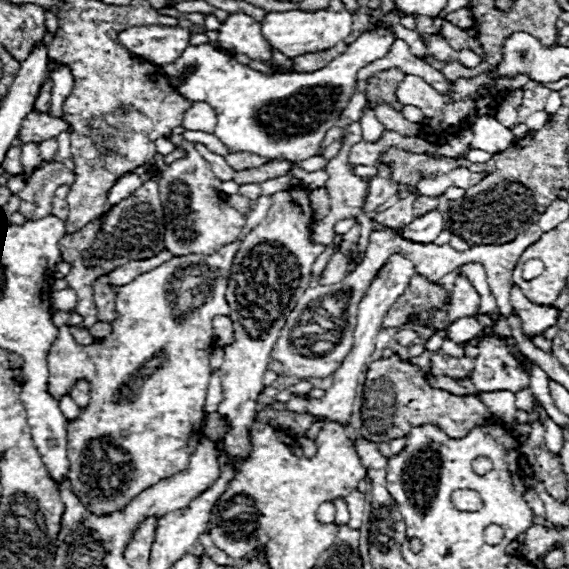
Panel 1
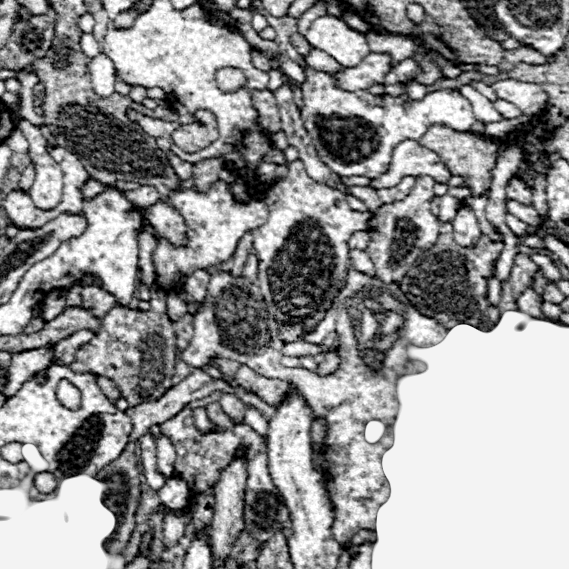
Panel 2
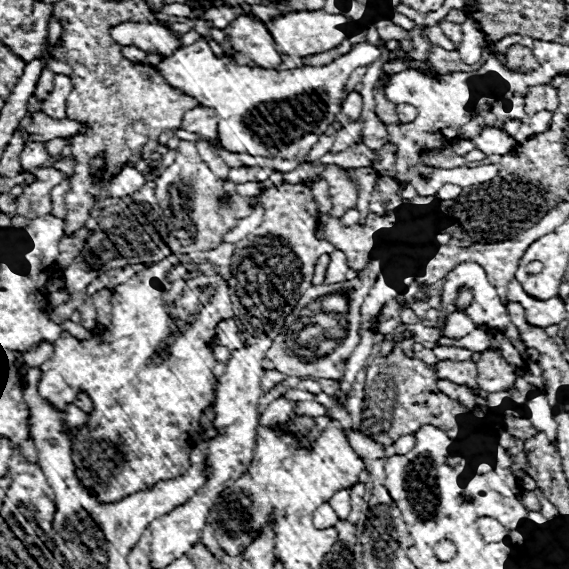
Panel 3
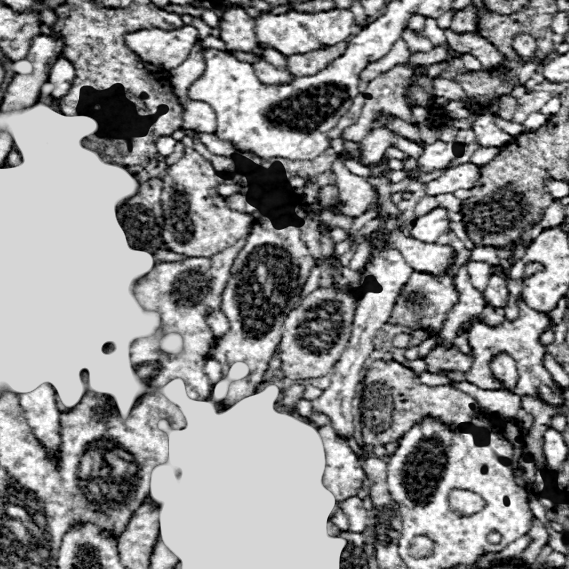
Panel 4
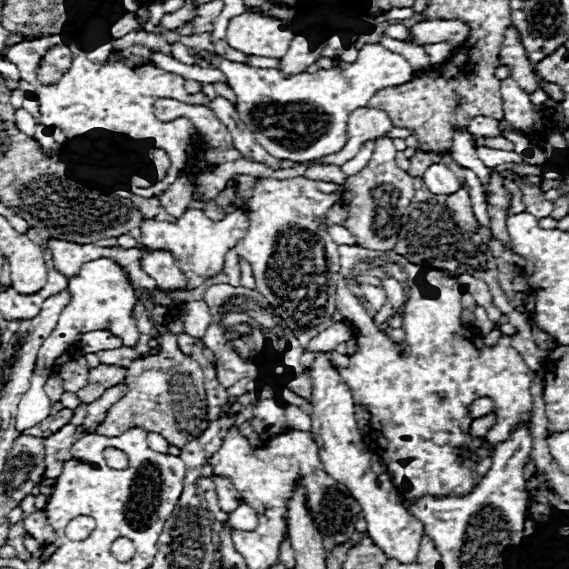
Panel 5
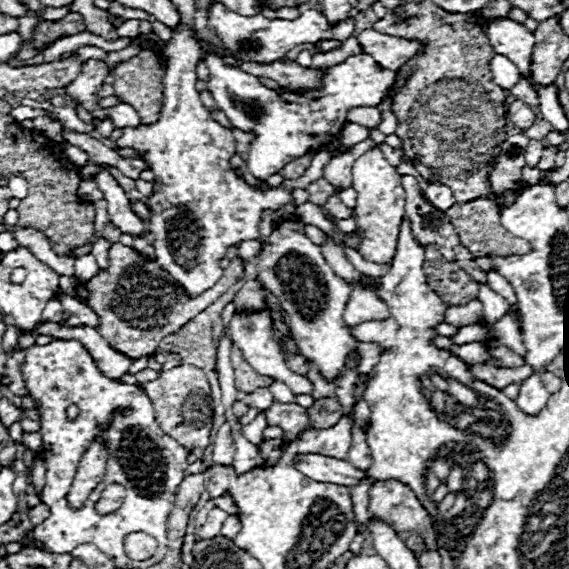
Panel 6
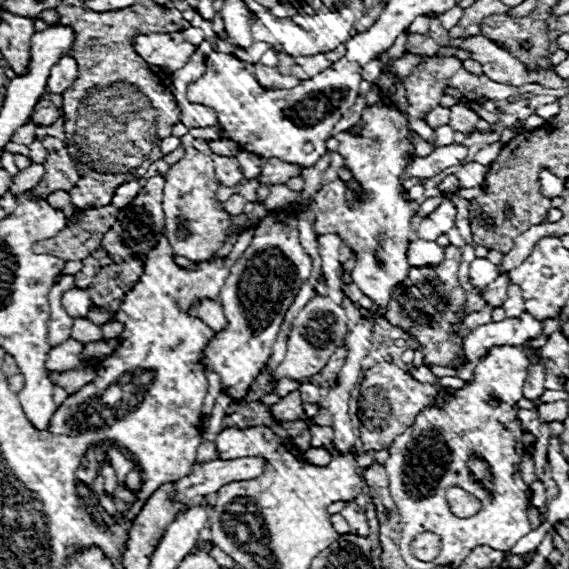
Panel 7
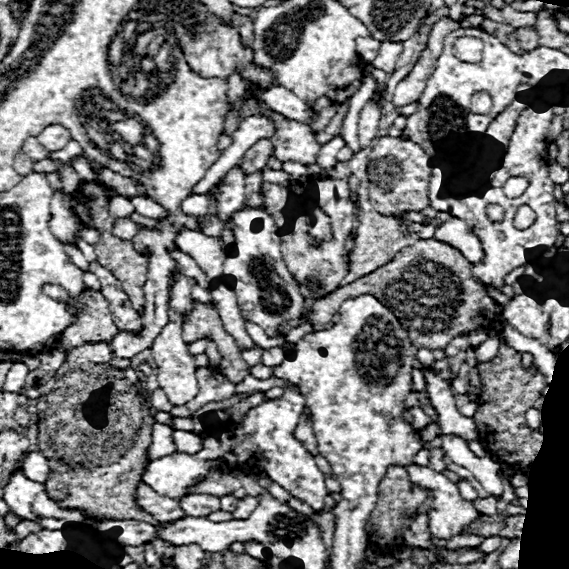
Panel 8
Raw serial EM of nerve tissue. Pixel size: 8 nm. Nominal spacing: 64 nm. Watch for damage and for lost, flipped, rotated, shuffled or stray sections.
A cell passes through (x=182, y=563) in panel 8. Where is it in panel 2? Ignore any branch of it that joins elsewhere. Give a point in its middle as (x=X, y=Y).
(x=373, y=67)

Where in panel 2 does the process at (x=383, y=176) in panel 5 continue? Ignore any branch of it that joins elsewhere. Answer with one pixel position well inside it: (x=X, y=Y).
(x=400, y=232)

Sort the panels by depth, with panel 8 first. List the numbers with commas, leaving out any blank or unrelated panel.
8, 6, 7, 4, 1, 3, 5, 2

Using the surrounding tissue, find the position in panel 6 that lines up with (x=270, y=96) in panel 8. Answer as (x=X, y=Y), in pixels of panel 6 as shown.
(x=325, y=469)

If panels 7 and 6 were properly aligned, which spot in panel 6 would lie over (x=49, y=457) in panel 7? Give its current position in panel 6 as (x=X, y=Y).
(x=519, y=457)

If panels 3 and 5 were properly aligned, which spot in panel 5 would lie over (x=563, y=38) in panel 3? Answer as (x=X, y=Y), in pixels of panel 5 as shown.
(x=5, y=38)

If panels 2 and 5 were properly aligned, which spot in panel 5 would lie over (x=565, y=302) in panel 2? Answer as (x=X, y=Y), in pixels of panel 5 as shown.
(x=556, y=211)

